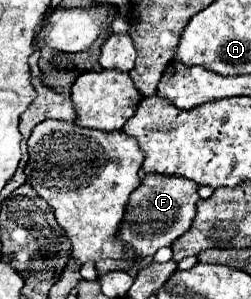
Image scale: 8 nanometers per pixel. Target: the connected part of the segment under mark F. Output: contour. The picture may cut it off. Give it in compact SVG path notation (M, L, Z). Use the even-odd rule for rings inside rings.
M145 173L141 185L129 197L121 221L121 231L117 231L117 239L129 243L129 247L133 247L133 255L137 257L153 257L153 245L157 245L157 249L171 247L171 243L191 227L191 221L195 217L195 205L199 201L197 189L199 187L191 179L179 175Z

